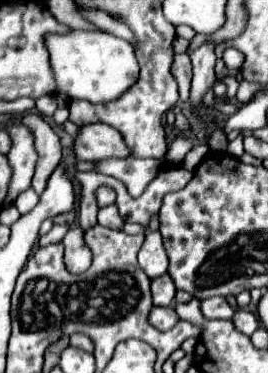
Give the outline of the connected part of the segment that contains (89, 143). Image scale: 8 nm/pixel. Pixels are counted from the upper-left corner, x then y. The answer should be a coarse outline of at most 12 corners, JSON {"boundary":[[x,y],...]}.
{"boundary":[[83,125],[79,161],[127,159],[131,149],[111,125]]}

